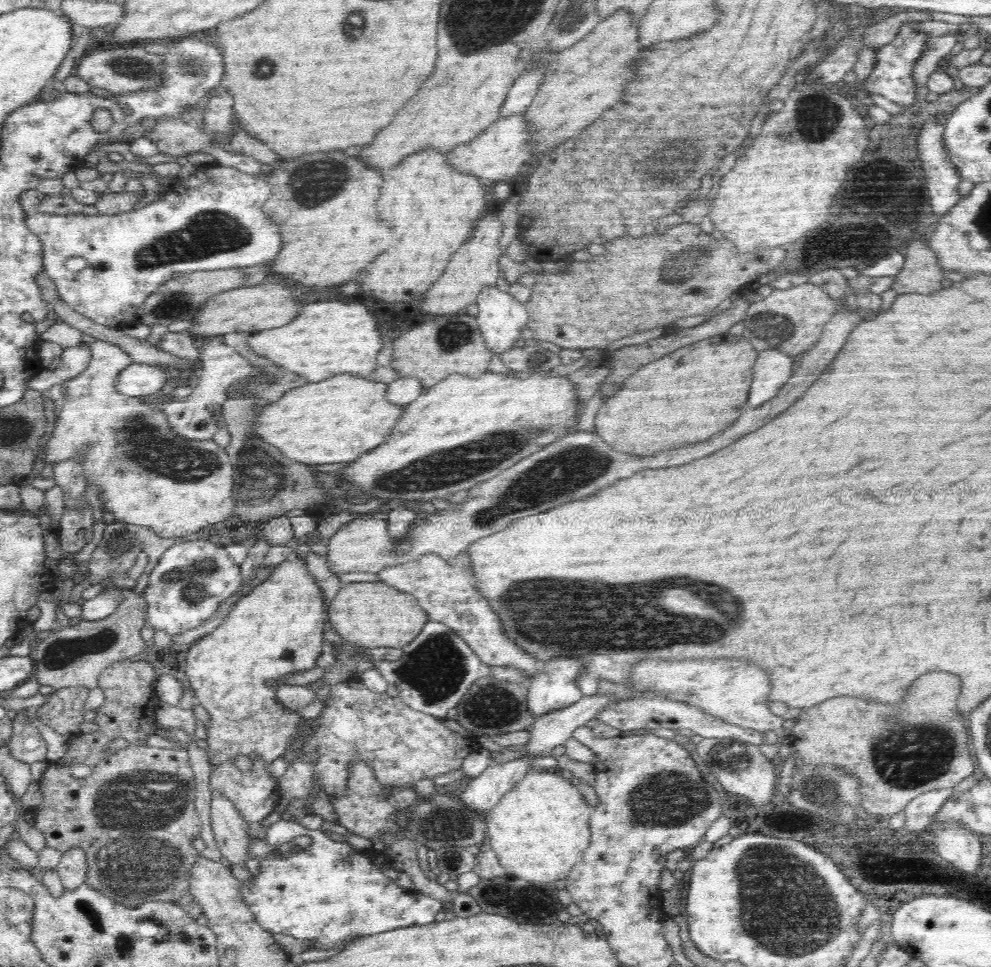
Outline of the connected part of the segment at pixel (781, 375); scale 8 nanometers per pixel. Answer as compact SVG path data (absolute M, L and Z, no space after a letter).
M776 348L760 351L753 366L754 380L750 386L748 404L760 406L774 398L792 376L792 366L793 357Z

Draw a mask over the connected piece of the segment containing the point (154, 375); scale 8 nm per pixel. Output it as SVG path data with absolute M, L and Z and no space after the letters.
M132 363L116 378L117 392L129 398L140 398L162 390L168 371L157 365Z

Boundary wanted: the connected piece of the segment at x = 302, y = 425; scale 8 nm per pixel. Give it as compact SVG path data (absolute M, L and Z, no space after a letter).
M348 373L331 376L320 382L306 383L300 388L286 392L280 400L264 406L262 412L255 418L251 430L254 436L259 436L264 442L275 446L286 458L292 458L309 466L348 462L380 446L390 434L392 426L396 424L402 408L384 400L386 390L388 386L383 382L374 382Z

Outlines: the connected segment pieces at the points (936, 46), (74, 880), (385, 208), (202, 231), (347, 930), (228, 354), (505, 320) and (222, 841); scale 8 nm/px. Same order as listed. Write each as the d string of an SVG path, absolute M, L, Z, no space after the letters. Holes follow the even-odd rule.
M959 33L932 36L928 48L915 62L912 72L915 86L926 86L928 77L944 66L944 62L954 44L958 41Z
M78 847L65 850L55 866L65 891L76 890L85 884L88 869L86 853Z
M428 148L426 152L408 156L404 162L400 162L400 166L396 166L384 174L382 194L376 204L380 208L378 220L386 220L386 222L394 224L392 228L396 232L396 246L392 246L390 250L380 254L372 264L368 264L368 268L366 268L368 274L360 282L360 286L364 286L362 288L364 296L372 296L376 300L386 300L390 304L408 302L408 300L420 296L444 274L450 256L471 238L470 234L477 225L472 222L476 222L482 216L482 210L486 206L484 204L486 194L484 194L484 188L478 184L478 178L463 172L454 172L451 166L448 168L449 164L446 162L446 154L432 152Z
M219 163L212 165L204 165L197 168L188 177L180 175L181 182L178 182L176 190L167 190L158 201L154 201L140 209L133 209L128 212L121 212L112 216L105 214L96 214L96 216L86 216L83 212L76 214L64 214L61 212L50 213L36 213L25 214L24 221L28 225L28 229L32 233L38 235L38 239L42 242L42 254L45 274L52 279L52 283L57 289L57 294L60 299L64 300L72 310L87 316L92 322L102 326L124 329L125 327L132 327L138 322L138 317L135 312L143 302L152 295L158 288L162 288L173 273L192 273L197 271L218 271L219 269L234 269L242 267L252 267L255 265L262 265L262 262L274 261L278 256L281 249L281 234L277 224L274 224L264 213L263 206L272 189L271 186L265 181L264 175L249 175L235 169L234 167L227 167ZM78 257L86 260L86 268L80 272L69 272L65 268L65 262L69 258Z
M292 817L290 823L281 820L270 826L263 840L266 844L281 845L284 842L292 843L292 840L296 840L296 836L310 836L311 845L307 848L292 850L279 856L279 859L275 859L271 854L267 855L264 860L259 860L262 864L260 874L253 876L252 882L242 883L241 894L243 894L244 903L250 907L256 922L264 930L272 934L288 934L300 940L312 940L314 949L327 950L335 948L352 936L365 937L395 928L430 924L436 920L436 914L442 911L442 904L445 902L418 892L406 892L400 886L396 886L393 880L373 866L368 857L354 849L347 841L337 842L330 839L328 833L320 829L311 830L301 826L296 820L292 820Z
M223 335L204 338L198 350L201 368L196 388L193 388L192 394L185 400L172 400L166 403L164 411L176 435L184 439L210 440L216 434L217 427L216 420L212 417L208 406L224 404L228 398L227 392L230 385L240 382L241 379L250 378L250 376L260 376L260 372L264 372L264 369L254 367L246 357L223 342Z
M496 287L484 288L477 299L478 310L476 321L482 332L482 337L486 346L494 355L501 355L503 352L510 350L514 342L521 338L523 329L529 322L529 314L525 306L518 303L509 293L500 292Z
M222 793L211 795L210 821L224 863L244 865L246 860L250 860L248 848L252 836L248 833L249 822Z

